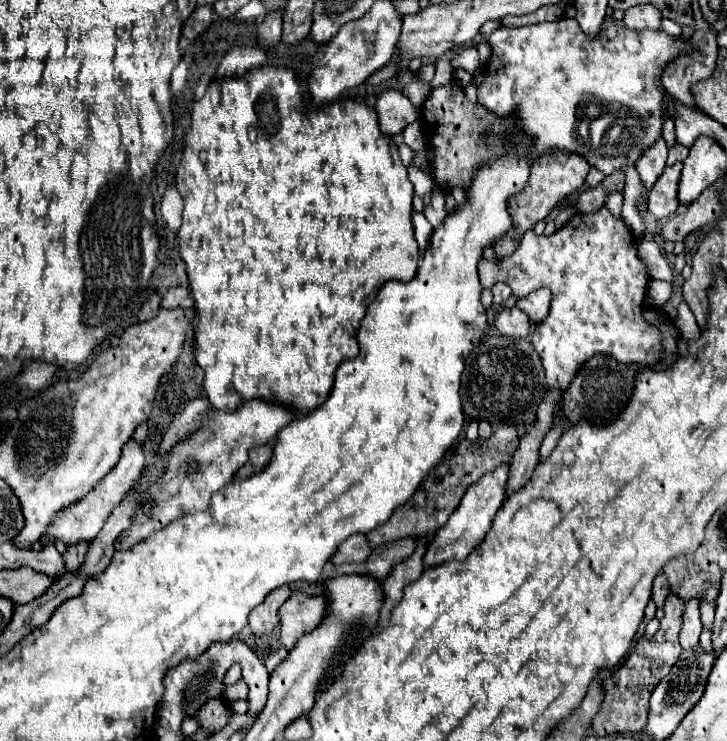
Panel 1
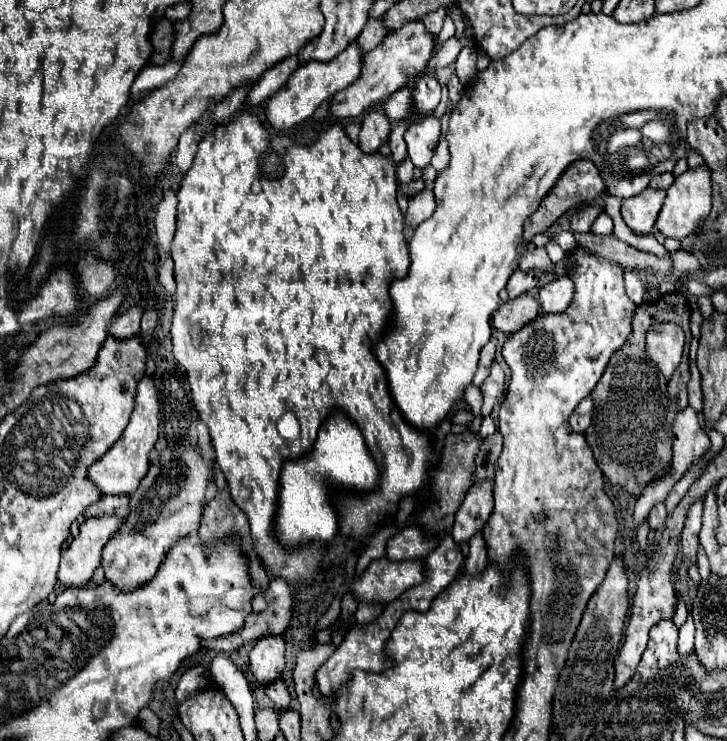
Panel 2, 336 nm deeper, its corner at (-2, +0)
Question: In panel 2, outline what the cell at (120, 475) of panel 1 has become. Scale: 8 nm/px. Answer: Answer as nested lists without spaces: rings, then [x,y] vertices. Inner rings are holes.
[[[144,376],[138,384],[138,394],[136,394],[136,406],[134,412],[130,416],[130,424],[126,426],[124,434],[120,436],[120,440],[108,450],[106,456],[102,456],[98,462],[94,462],[88,470],[88,476],[92,480],[92,484],[100,490],[100,494],[112,494],[112,496],[130,496],[140,480],[144,478],[146,470],[148,470],[148,454],[154,448],[156,440],[158,440],[158,392],[154,388],[154,382],[150,376]]]

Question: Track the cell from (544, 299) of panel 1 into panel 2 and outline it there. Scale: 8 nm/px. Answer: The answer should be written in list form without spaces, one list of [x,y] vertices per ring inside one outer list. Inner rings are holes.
[[[568,276],[556,278],[550,284],[542,286],[538,292],[538,300],[542,306],[544,314],[550,312],[564,312],[572,300],[572,292],[574,292],[574,284]]]

